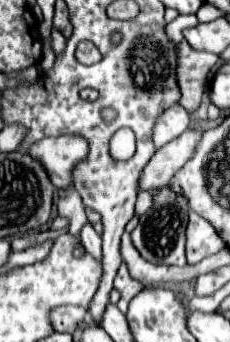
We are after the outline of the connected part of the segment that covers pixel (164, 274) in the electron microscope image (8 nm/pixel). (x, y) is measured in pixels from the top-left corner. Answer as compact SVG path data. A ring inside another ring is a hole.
M125 232L121 238L121 256L129 266L129 274L139 280L145 288L153 284L165 284L165 282L189 282L201 274L199 266L163 266L163 264L153 264L147 262L137 248L131 242L131 236Z

